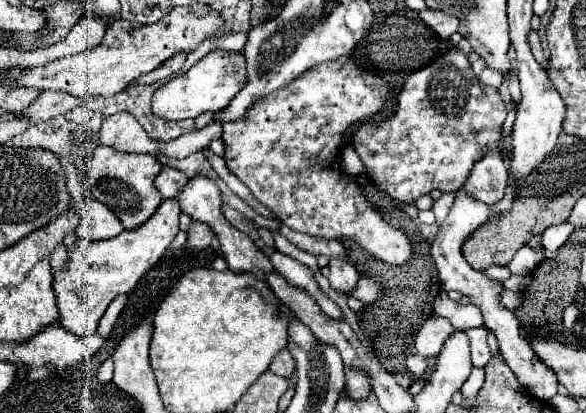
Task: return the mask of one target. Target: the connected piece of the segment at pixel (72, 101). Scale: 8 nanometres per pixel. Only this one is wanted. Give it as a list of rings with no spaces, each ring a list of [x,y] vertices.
[[[45,91],[41,93],[41,97],[31,105],[31,109],[27,109],[23,115],[25,117],[33,117],[33,121],[41,123],[47,121],[51,117],[55,117],[57,113],[67,113],[73,107],[77,107],[81,103],[79,97],[73,97],[71,93],[55,93],[55,91]]]

